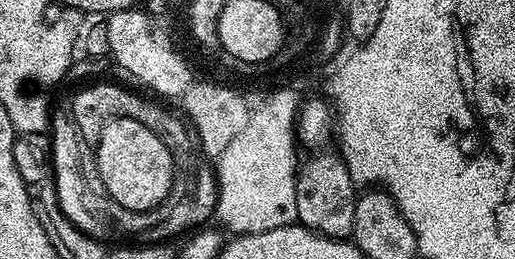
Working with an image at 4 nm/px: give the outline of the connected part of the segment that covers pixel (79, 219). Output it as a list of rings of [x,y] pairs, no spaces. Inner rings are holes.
[[[64,102],[57,109],[53,109],[50,118],[50,135],[52,138],[52,171],[57,188],[57,198],[60,203],[59,211],[78,230],[95,240],[109,242],[128,242],[131,236],[143,237],[148,231],[148,224],[152,224],[152,216],[143,212],[126,210],[106,190],[102,178],[98,174],[96,153],[93,145],[87,144],[74,120],[71,103]]]

